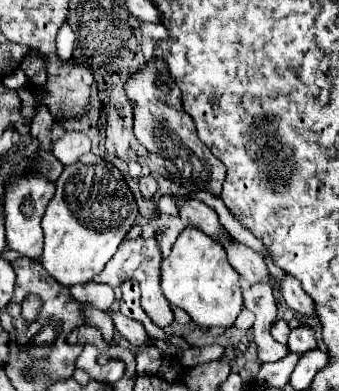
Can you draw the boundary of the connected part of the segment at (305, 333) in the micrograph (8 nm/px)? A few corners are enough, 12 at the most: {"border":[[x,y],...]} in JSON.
{"border":[[298,326],[290,332],[288,350],[304,354],[316,348],[314,330]]}

